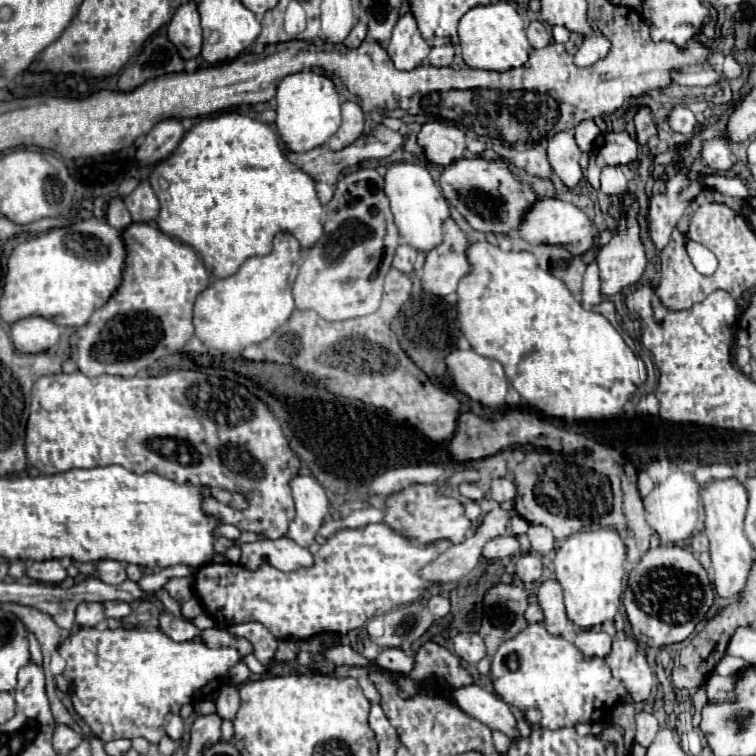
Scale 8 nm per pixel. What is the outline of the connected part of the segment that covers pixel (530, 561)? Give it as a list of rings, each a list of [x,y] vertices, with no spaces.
[[[523,554],[517,564],[515,564],[515,576],[523,582],[523,584],[531,584],[537,582],[541,578],[543,572],[543,562],[539,556],[535,554]]]

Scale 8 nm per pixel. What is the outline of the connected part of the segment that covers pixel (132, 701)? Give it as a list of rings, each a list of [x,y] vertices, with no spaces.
[[[81,628],[63,642],[61,656],[67,660],[67,668],[63,674],[71,680],[73,686],[71,700],[75,712],[85,720],[85,724],[99,740],[109,742],[119,738],[145,738],[151,744],[159,744],[159,740],[165,736],[165,732],[161,732],[161,726],[169,712],[177,714],[183,704],[189,704],[193,700],[195,692],[223,684],[229,670],[237,662],[241,662],[241,654],[235,648],[209,648],[200,637],[185,642],[173,642],[159,630],[151,632],[137,628],[117,628],[101,632],[97,628]]]

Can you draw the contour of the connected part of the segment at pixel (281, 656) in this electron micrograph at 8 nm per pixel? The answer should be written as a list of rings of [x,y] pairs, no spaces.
[[[281,640],[279,648],[277,648],[277,654],[275,654],[275,660],[281,660],[281,662],[291,660],[291,658],[297,656],[297,652],[299,652],[299,648],[293,640]]]

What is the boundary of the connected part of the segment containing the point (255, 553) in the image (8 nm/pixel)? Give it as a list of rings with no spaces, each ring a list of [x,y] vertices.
[[[277,538],[277,540],[259,540],[253,544],[241,546],[241,560],[249,570],[257,570],[263,564],[271,564],[273,568],[281,572],[293,572],[303,566],[313,564],[313,556],[307,548],[295,544],[289,538]]]

